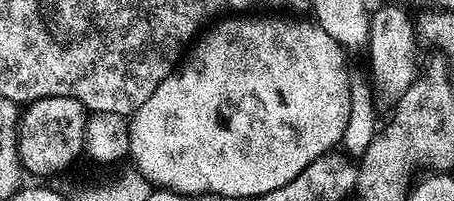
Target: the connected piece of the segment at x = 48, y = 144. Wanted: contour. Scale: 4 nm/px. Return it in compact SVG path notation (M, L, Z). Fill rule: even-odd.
M74 97L40 98L26 107L18 129L22 167L35 176L53 176L67 169L84 153L84 128L89 112Z

